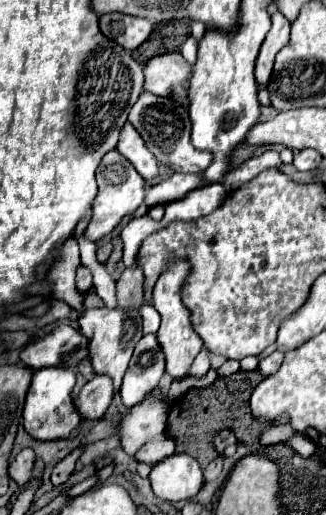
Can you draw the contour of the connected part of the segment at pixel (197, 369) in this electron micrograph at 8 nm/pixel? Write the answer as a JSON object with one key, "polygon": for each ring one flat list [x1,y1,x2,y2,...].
{"polygon":[[203,349,199,355,197,355,197,359,193,361,193,367,191,367,191,373,189,375,205,375,207,373,207,369,211,367,211,361,209,361,209,351,207,349]]}

